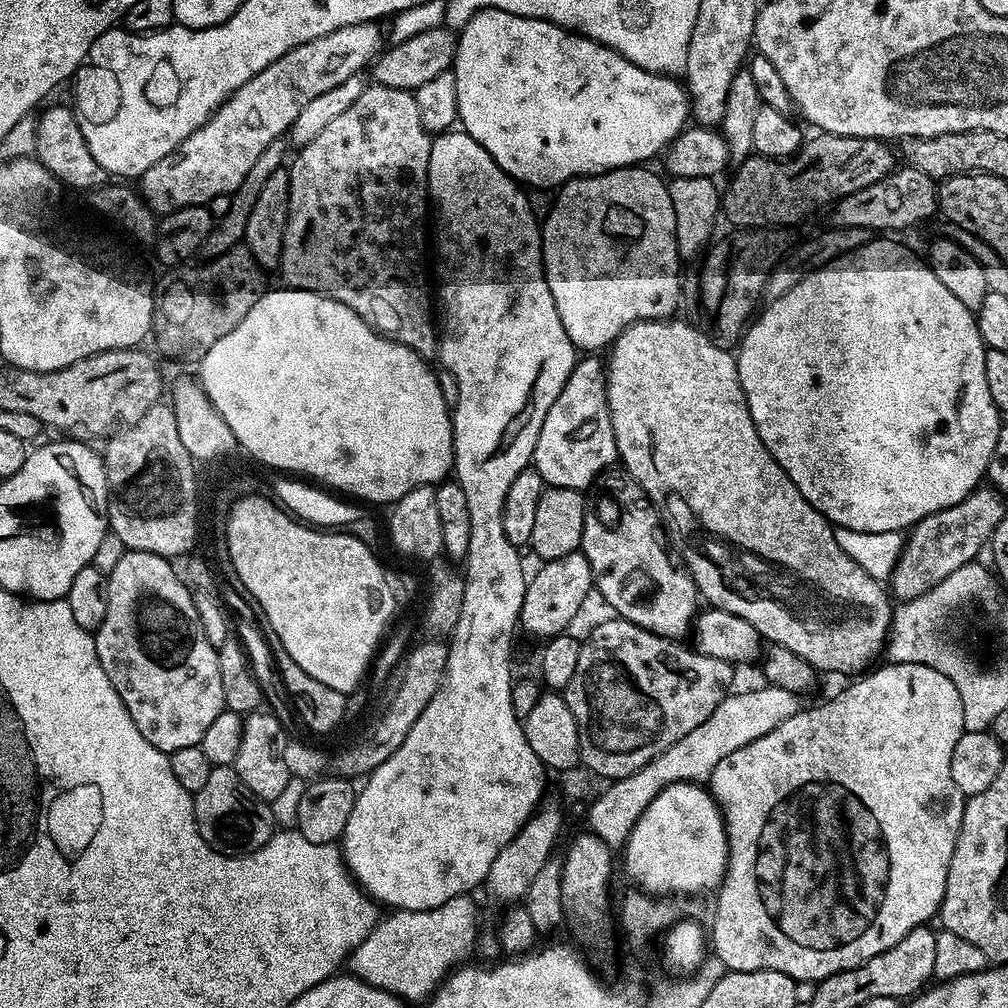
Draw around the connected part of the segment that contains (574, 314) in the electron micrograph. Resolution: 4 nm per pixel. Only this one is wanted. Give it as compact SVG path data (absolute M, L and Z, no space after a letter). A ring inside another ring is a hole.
M651 167L613 168L611 172L601 172L599 176L578 176L575 180L570 180L555 193L552 208L542 221L544 277L550 286L550 294L554 294L554 306L558 309L558 318L562 318L562 330L566 330L566 338L570 338L570 342L581 353L599 353L607 349L612 341L622 334L622 330L626 330L631 324L636 324L640 320L669 319L675 313L672 311L682 304L682 257L676 253L674 206L670 202L667 183L663 179L660 181L648 168Z

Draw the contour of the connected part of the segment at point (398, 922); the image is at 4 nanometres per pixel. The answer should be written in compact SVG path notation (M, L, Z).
M469 895L455 896L449 902L444 902L440 906L436 906L426 911L406 911L399 909L389 913L388 918L384 917L377 921L375 927L372 928L370 934L366 939L363 940L355 949L350 957L350 968L353 975L359 977L360 980L366 981L370 985L374 985L375 988L386 989L387 992L392 992L396 996L404 999L405 1001L411 1002L411 1000L425 1001L428 997L431 997L433 993L439 988L440 984L447 979L449 972L453 971L453 968L460 962L458 961L468 950L470 946L470 936L476 932L476 922L478 920L478 912L475 904L470 900L472 899Z

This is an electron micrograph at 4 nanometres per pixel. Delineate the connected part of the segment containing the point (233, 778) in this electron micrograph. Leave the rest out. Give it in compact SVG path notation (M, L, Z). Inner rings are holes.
M232 766L212 767L210 778L203 784L202 790L194 793L192 805L196 815L198 834L202 834L202 838L210 847L227 856L248 856L252 852L257 852L259 848L266 846L266 842L272 840L278 828L271 803L255 796L246 786L246 782L242 782L242 778L238 778L235 767Z

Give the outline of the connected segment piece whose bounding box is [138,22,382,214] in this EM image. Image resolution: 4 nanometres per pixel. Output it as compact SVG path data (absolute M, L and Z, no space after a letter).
M376 22L367 24L351 24L342 26L330 34L322 34L322 38L314 38L270 62L250 82L246 82L238 91L232 93L219 108L213 112L212 117L203 124L190 138L179 144L176 151L166 158L154 162L150 170L146 170L138 177L138 191L144 197L144 203L152 209L153 213L163 214L173 212L182 206L195 204L207 205L215 196L227 196L238 186L242 186L242 178L246 178L250 166L258 162L258 154L270 146L270 142L281 139L291 128L294 118L318 94L326 94L326 90L334 90L346 78L361 75L371 65L372 61L380 55L382 43L382 28Z

